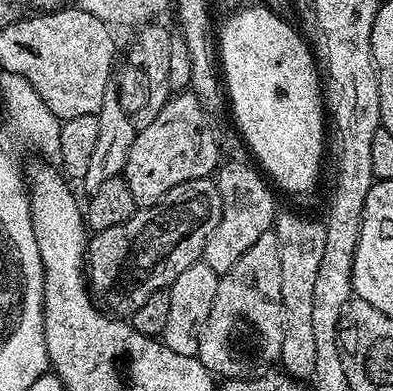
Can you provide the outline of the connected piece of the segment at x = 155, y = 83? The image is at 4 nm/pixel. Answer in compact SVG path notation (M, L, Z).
M149 22L140 29L142 32L134 38L115 76L117 97L123 106L123 114L127 114L127 118L131 118L131 126L139 130L151 126L151 122L159 118L159 110L163 110L171 95L171 32L157 23L161 22Z

